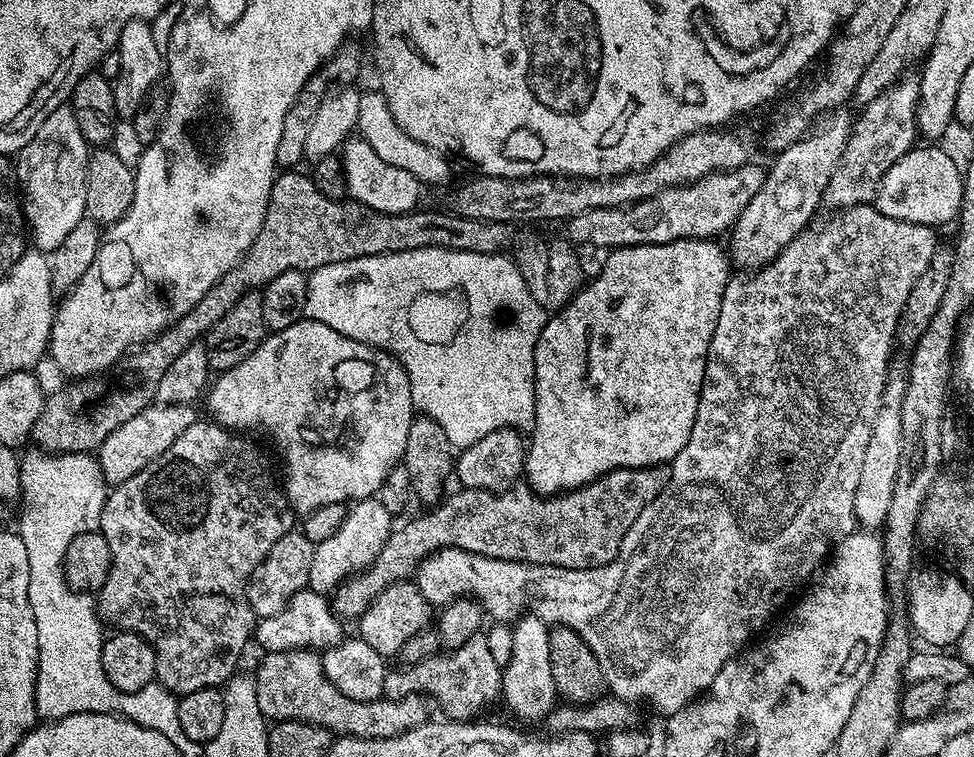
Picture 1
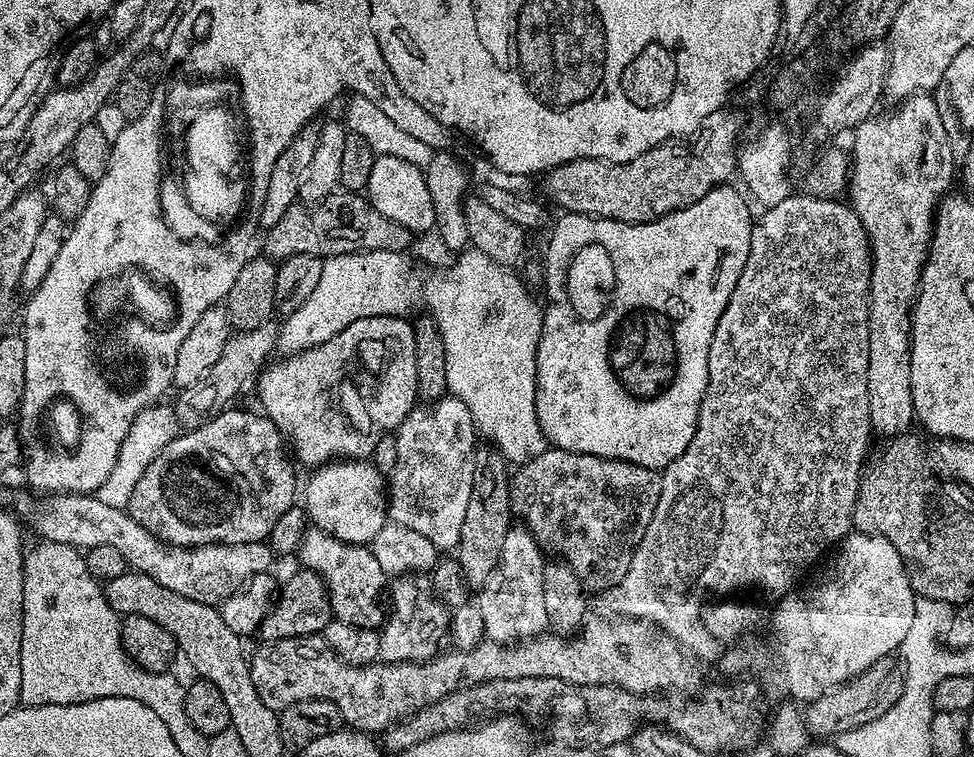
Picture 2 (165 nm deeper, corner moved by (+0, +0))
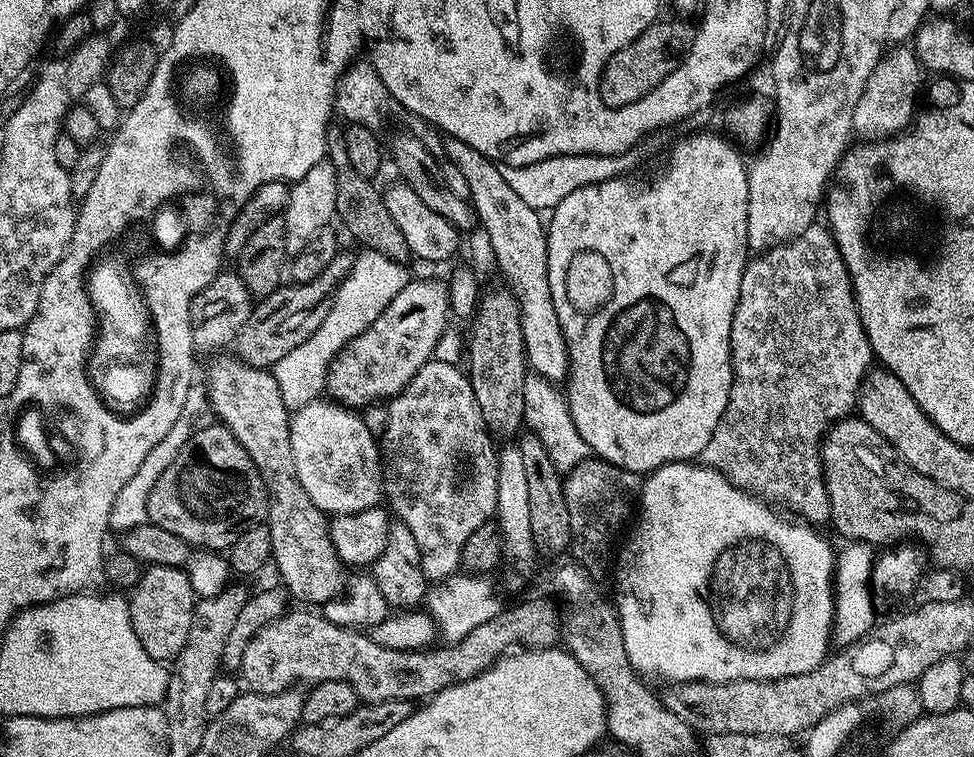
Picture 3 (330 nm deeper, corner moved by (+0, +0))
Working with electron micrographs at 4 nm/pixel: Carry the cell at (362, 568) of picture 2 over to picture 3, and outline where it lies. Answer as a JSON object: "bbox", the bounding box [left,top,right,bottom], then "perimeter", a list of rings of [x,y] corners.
{"bbox":[207,354,346,606],"perimeter":[[[216,354],[207,361],[208,364],[208,402],[215,419],[229,428],[242,442],[242,450],[250,454],[250,462],[258,470],[262,482],[266,486],[268,495],[268,515],[266,523],[270,530],[270,542],[272,543],[271,563],[276,564],[276,572],[280,575],[279,583],[286,589],[287,595],[293,601],[305,600],[305,605],[323,606],[335,600],[343,593],[346,587],[346,568],[340,563],[338,554],[332,545],[332,539],[328,533],[329,517],[314,502],[310,502],[310,494],[302,490],[302,482],[298,482],[298,470],[294,466],[294,449],[290,446],[290,413],[282,402],[282,392],[278,390],[278,384],[271,371],[267,368],[255,368],[235,354]]]}

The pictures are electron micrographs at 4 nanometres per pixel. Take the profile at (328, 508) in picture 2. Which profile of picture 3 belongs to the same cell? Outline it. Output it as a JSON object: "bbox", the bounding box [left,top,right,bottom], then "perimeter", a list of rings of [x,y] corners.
{"bbox":[288,398,382,516],"perimeter":[[[317,398],[294,413],[288,429],[298,482],[302,482],[302,490],[310,494],[310,502],[318,510],[345,516],[381,503],[382,461],[378,440],[367,430],[360,414],[331,399]]]}

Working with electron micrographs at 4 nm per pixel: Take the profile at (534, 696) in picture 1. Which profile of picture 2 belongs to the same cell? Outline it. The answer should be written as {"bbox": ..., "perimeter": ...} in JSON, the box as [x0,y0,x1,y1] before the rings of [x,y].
{"bbox":[478,526,549,644],"perimeter":[[[514,526],[506,534],[506,542],[502,545],[502,558],[498,558],[498,566],[494,566],[494,574],[479,589],[478,605],[485,620],[484,635],[496,644],[515,644],[517,640],[530,640],[549,631],[546,614],[546,598],[542,598],[542,570],[546,563],[545,553],[533,538],[532,533],[523,526]]]}

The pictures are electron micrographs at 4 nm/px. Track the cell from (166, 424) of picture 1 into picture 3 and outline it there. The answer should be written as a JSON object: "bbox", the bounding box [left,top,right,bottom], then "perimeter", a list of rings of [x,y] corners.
{"bbox":[234,250,353,369],"perimeter":[[[342,250],[334,262],[330,262],[330,266],[318,274],[318,278],[301,284],[289,283],[274,294],[263,297],[253,307],[250,318],[246,318],[246,326],[238,330],[234,341],[235,355],[255,368],[271,369],[272,365],[286,358],[290,350],[302,346],[302,342],[306,342],[306,338],[310,338],[310,334],[322,326],[326,314],[330,314],[338,286],[352,274],[353,259],[353,253]]]}

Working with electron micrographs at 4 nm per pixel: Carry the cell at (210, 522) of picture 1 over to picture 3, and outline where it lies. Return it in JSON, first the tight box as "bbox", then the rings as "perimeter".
{"bbox":[148,422,267,550],"perimeter":[[[219,422],[197,427],[192,437],[179,445],[174,462],[158,474],[148,499],[148,523],[200,550],[231,548],[251,524],[261,523],[267,515],[266,486],[254,462],[250,462],[250,454]]]}

